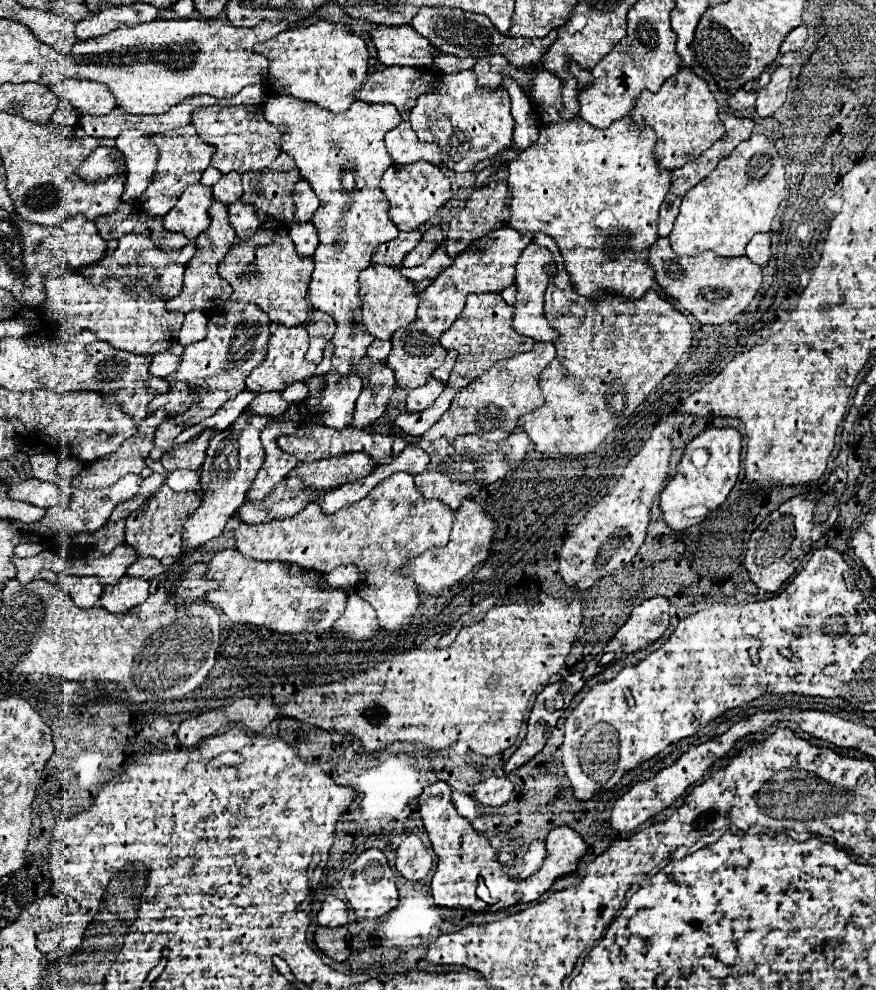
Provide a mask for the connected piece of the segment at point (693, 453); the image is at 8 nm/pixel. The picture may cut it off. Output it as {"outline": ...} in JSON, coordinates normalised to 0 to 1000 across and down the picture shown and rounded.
{"outline":[[[811,431],[785,447],[781,462],[772,474],[772,480],[753,500],[758,526],[767,534],[781,536],[790,530],[798,529],[805,524],[806,516],[813,517],[813,514],[826,508],[845,478],[845,456],[847,439],[838,431]]]}

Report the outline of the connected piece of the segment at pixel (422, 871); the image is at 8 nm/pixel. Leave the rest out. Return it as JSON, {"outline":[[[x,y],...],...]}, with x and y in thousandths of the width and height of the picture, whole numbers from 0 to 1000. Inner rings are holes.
{"outline":[[[468,841],[461,845],[452,860],[452,878],[468,890],[482,890],[493,876],[491,860],[484,856],[477,843]]]}

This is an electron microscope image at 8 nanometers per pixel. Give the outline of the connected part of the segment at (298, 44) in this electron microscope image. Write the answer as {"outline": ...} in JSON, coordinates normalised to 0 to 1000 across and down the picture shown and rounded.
{"outline":[[[363,19],[354,27],[329,29],[297,45],[290,47],[292,54],[299,54],[308,60],[308,76],[304,82],[306,96],[336,96],[340,100],[356,102],[379,114],[393,114],[406,102],[406,92],[411,92],[416,80],[420,78],[420,47],[413,35],[397,29],[397,25],[381,23],[374,19]]]}

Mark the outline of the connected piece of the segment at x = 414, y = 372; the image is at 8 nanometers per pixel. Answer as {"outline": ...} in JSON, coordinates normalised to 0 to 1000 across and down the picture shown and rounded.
{"outline":[[[584,229],[566,231],[546,243],[541,243],[532,254],[527,254],[521,264],[502,276],[486,294],[482,294],[479,312],[475,324],[466,328],[463,334],[452,334],[447,340],[447,355],[441,363],[441,369],[450,373],[452,377],[452,391],[457,393],[475,393],[484,389],[498,371],[502,371],[502,365],[509,361],[509,353],[502,348],[502,338],[525,320],[532,298],[534,296],[559,296],[559,294],[573,294],[580,288],[587,286],[587,268],[596,252],[607,245],[610,235],[591,235]]]}

